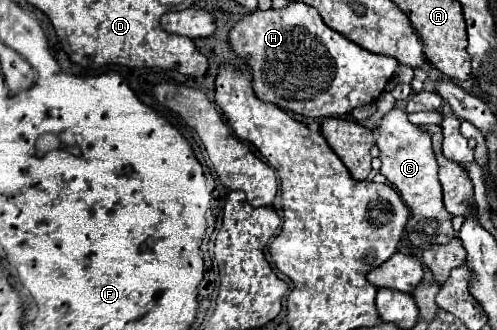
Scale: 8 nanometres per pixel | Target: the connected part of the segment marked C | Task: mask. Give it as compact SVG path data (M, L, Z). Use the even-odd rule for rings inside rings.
M392 108L382 118L380 128L376 130L376 144L380 148L382 160L380 174L388 178L390 186L400 194L400 198L412 212L412 218L406 224L410 244L414 248L426 250L434 244L448 244L452 238L456 238L456 232L452 228L452 214L448 214L442 202L442 186L438 182L438 164L432 152L430 136L414 126L404 110Z

